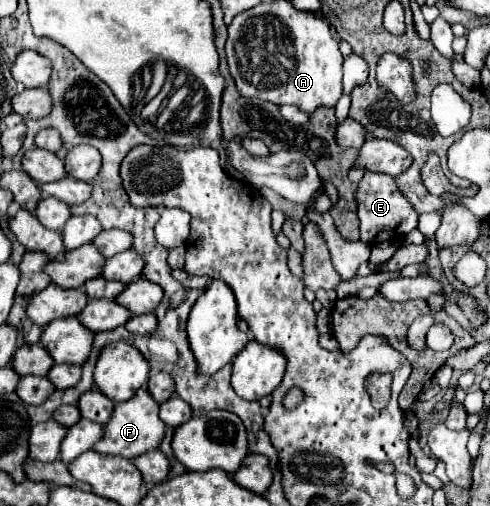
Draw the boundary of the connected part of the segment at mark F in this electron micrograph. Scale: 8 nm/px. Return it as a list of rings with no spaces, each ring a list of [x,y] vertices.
[[[141,387],[141,391],[137,391],[133,399],[115,405],[113,417],[109,419],[109,423],[105,423],[103,439],[93,447],[93,451],[103,455],[121,455],[127,459],[135,459],[145,451],[157,449],[163,437],[165,437],[165,423],[161,423],[159,417],[159,403],[149,395],[147,387]]]

